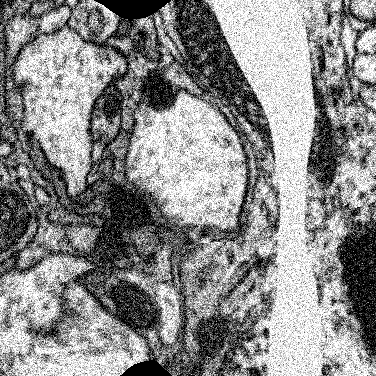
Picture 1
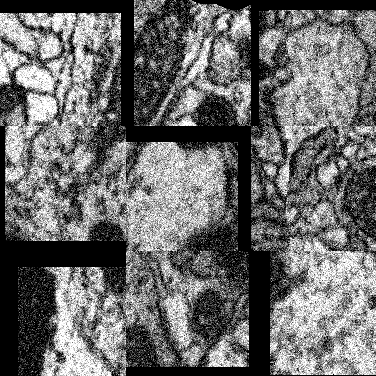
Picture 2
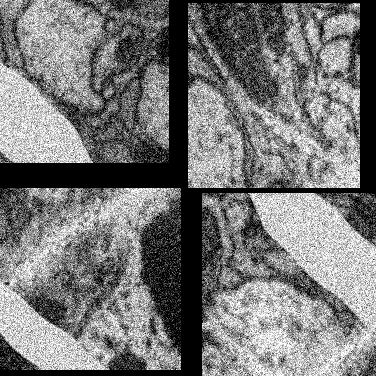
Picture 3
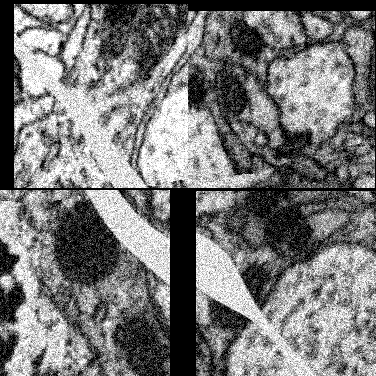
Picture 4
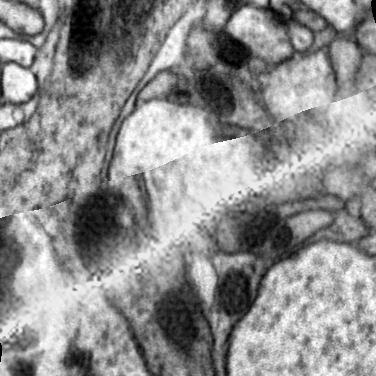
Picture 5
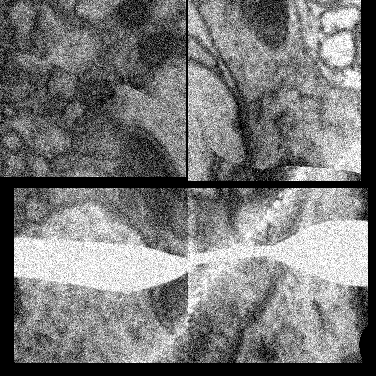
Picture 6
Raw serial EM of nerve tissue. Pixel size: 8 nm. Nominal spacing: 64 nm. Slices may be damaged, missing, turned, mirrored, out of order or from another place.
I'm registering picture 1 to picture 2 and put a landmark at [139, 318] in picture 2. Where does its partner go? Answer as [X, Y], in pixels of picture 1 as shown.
[201, 311]

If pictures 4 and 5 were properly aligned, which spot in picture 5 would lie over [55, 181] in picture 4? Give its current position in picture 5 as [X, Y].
[42, 181]

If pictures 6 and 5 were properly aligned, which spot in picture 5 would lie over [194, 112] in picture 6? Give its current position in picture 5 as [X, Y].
[162, 149]

